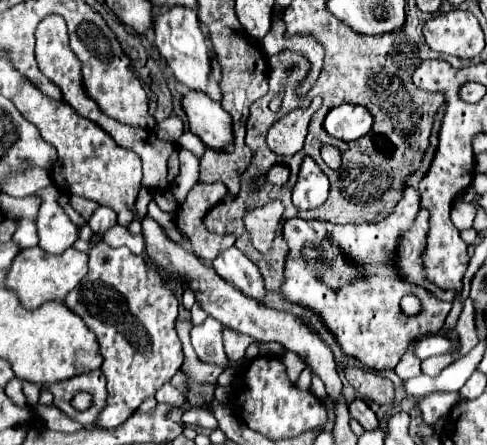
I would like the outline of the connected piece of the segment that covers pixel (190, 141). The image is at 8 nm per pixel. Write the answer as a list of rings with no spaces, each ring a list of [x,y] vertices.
[[[185,132],[179,140],[179,146],[189,150],[191,154],[195,154],[197,158],[203,158],[203,154],[205,154],[205,144],[201,144],[193,132]]]

